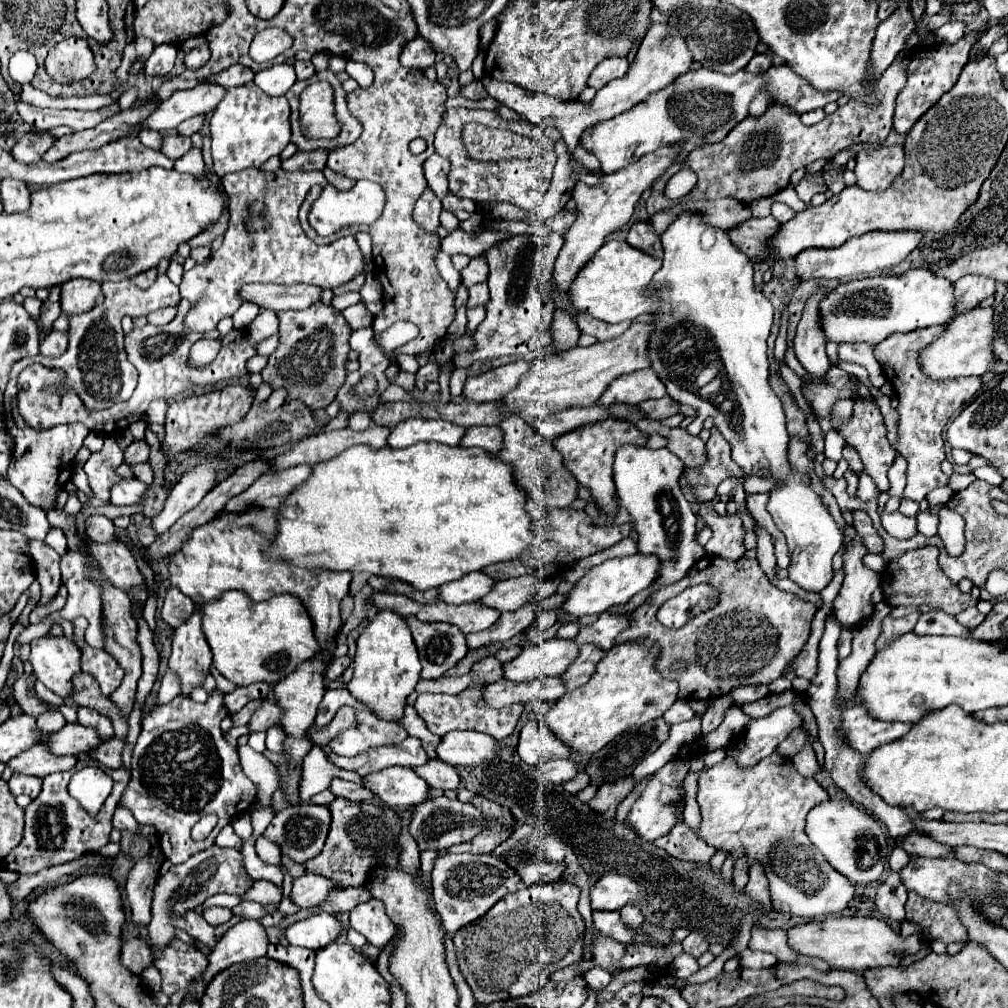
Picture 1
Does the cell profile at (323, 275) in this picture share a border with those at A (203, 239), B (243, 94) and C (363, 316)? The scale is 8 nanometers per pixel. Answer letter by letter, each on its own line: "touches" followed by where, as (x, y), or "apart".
A: touches (228, 221)
B: touches (239, 170)
C: apart

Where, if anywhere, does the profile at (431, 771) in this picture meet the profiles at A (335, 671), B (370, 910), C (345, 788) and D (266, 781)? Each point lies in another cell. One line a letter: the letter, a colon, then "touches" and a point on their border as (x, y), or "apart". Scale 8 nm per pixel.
A: apart
B: apart
C: apart
D: apart

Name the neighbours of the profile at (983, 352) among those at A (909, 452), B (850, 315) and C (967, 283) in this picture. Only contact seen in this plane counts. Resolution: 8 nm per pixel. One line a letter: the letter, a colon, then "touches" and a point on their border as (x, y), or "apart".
A: touches (929, 376)
B: touches (949, 319)
C: touches (968, 312)

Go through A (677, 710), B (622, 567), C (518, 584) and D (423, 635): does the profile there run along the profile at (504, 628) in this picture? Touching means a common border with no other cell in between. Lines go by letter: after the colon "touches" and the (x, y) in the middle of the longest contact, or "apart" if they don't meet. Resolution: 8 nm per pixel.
A: apart
B: touches (563, 602)
C: touches (516, 608)
D: touches (465, 642)

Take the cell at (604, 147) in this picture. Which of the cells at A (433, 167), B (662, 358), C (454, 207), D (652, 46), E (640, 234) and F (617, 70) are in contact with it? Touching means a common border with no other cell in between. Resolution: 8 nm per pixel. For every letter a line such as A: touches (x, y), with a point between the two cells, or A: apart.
A: apart
B: apart
C: apart
D: touches (642, 100)
E: apart
F: apart

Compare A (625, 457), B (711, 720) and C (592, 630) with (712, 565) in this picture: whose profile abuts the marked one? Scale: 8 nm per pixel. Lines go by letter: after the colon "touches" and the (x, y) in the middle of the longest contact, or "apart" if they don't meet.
A: touches (684, 576)
B: touches (719, 696)
C: touches (622, 630)

